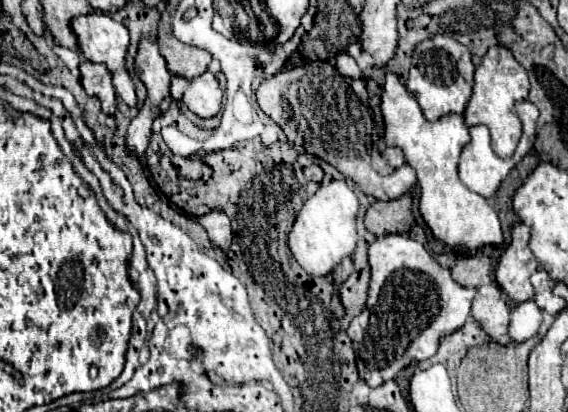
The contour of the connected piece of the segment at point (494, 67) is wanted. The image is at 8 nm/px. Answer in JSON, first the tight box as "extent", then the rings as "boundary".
{"extent":[465,46,529,158],"boundary":[[[505,46],[489,48],[489,52],[483,56],[483,62],[475,70],[475,84],[471,100],[465,108],[465,124],[485,124],[491,130],[491,143],[493,152],[499,158],[511,158],[519,136],[521,136],[521,124],[519,118],[513,112],[513,104],[525,100],[529,94],[529,78],[525,68],[513,58],[511,50]]]}

